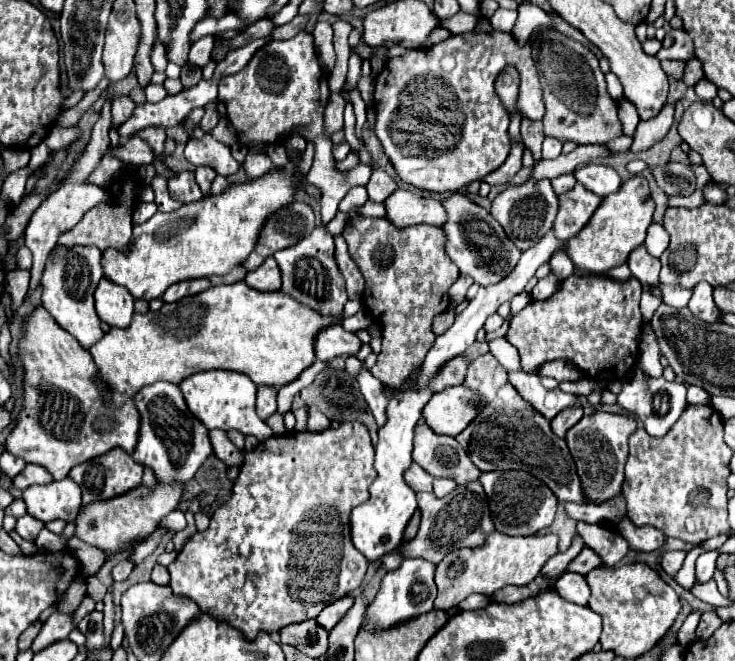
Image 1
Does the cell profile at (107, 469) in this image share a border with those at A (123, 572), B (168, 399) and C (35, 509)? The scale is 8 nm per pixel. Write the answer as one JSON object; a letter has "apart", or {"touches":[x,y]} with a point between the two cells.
{"A":"apart","B":{"touches":[137,462]},"C":{"touches":[77,487]}}

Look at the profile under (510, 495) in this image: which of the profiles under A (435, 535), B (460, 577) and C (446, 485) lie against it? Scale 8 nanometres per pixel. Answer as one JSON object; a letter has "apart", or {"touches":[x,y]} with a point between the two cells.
{"A":{"touches":[487,503]},"B":{"touches":[515,535]},"C":"apart"}

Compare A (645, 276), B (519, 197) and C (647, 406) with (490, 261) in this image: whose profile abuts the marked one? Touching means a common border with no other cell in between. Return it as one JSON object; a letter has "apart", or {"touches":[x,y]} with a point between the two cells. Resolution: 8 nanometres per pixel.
{"A":"apart","B":{"touches":[505,232]},"C":"apart"}

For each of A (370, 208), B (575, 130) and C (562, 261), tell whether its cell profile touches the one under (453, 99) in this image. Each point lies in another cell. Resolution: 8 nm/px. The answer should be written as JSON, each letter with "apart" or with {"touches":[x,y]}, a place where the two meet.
{"A":"apart","B":{"touches":[541,90]},"C":"apart"}

